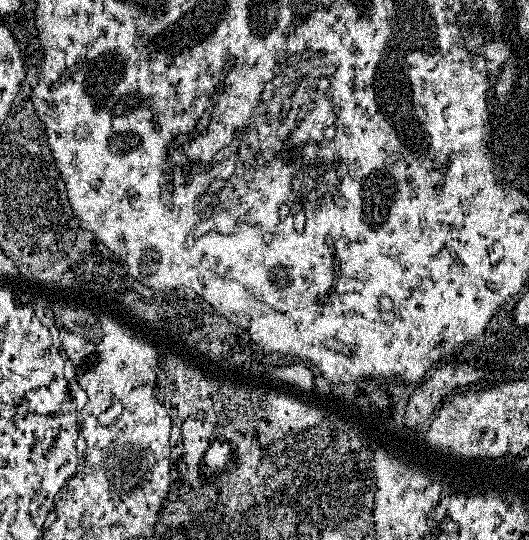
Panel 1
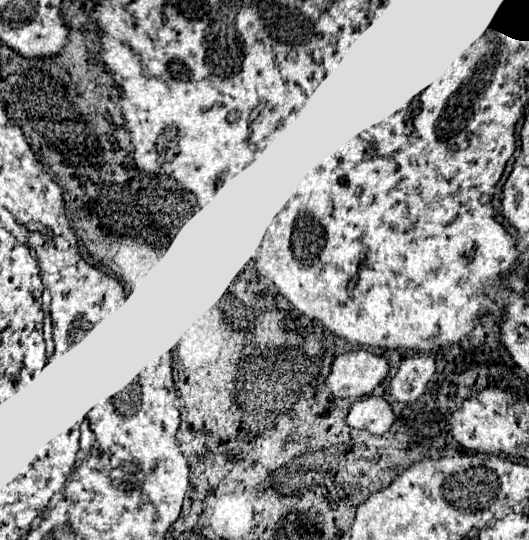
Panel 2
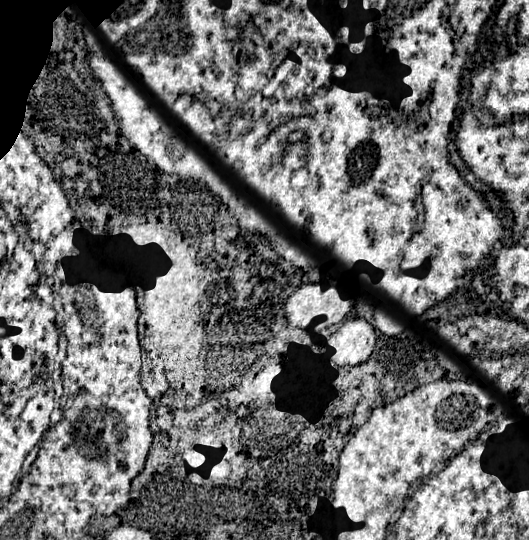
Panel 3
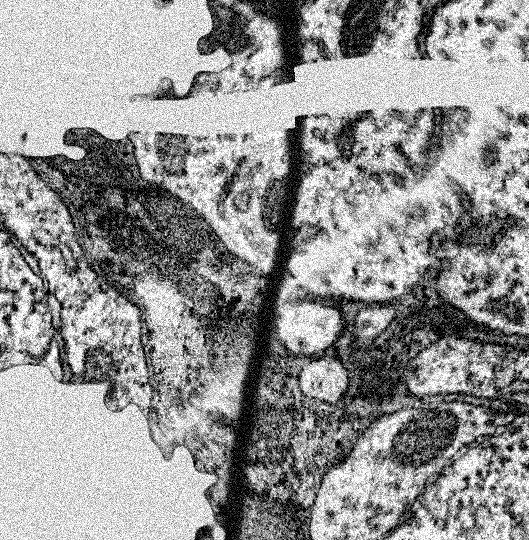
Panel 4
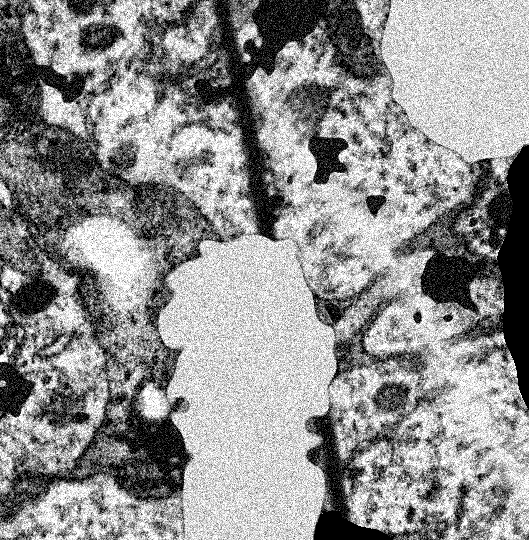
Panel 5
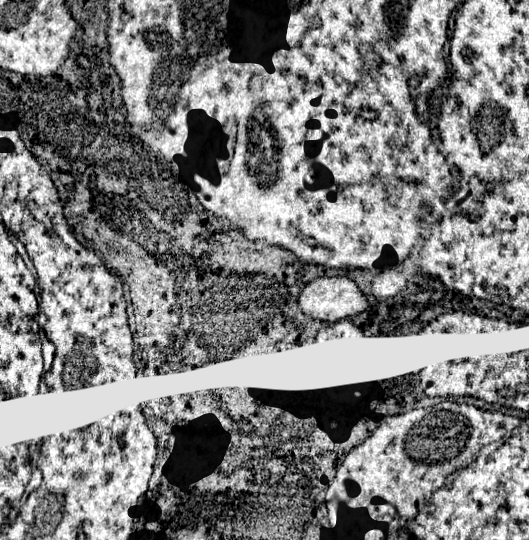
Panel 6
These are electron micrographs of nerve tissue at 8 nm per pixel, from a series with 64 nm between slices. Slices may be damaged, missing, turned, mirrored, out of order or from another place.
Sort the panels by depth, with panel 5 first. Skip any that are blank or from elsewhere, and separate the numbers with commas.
5, 1, 3, 2, 4, 6

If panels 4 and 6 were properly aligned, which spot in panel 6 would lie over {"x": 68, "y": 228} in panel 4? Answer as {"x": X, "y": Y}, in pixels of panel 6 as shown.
{"x": 52, "y": 203}

